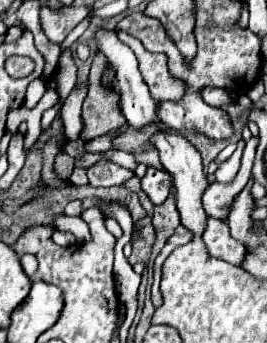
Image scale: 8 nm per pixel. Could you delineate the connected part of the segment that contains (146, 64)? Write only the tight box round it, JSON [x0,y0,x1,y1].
[118,31,186,101]

